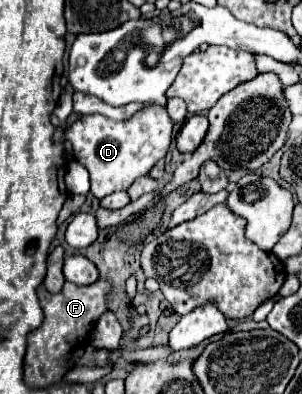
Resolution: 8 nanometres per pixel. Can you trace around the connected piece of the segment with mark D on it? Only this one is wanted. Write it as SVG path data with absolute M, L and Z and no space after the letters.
M148 104L122 122L100 114L82 116L80 120L68 124L64 136L72 142L74 158L90 172L90 192L100 200L116 190L128 190L136 178L146 176L150 168L166 156L172 140L172 126L174 122L164 106Z

